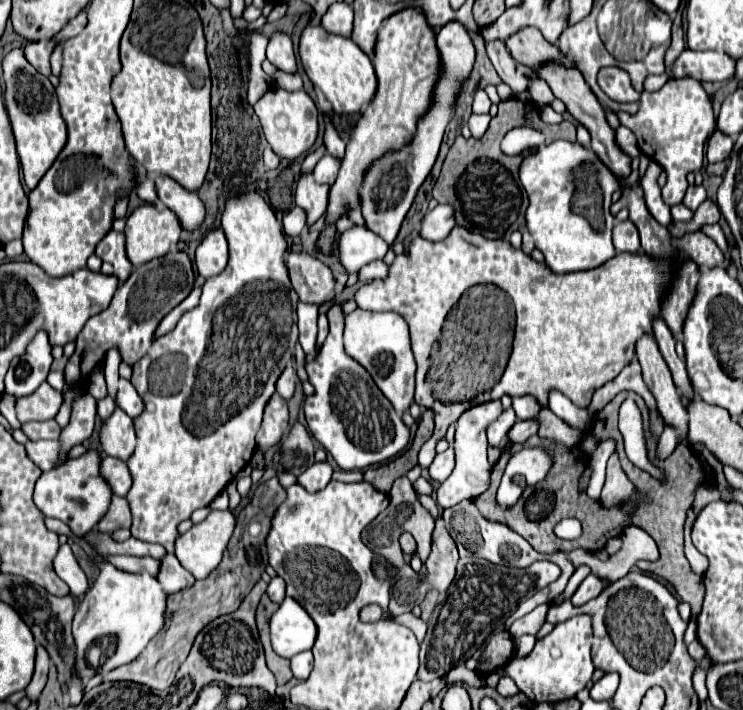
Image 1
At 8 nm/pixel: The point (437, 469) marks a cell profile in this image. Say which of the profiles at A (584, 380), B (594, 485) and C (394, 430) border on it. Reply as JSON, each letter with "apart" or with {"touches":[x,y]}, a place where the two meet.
{"A":{"touches":[432,460]},"B":"apart","C":"apart"}

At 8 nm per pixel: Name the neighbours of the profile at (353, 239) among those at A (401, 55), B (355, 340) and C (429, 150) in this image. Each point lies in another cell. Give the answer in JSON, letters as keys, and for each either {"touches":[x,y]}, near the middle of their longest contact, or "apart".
{"A":{"touches":[334,242]},"B":"apart","C":{"touches":[377,235]}}

